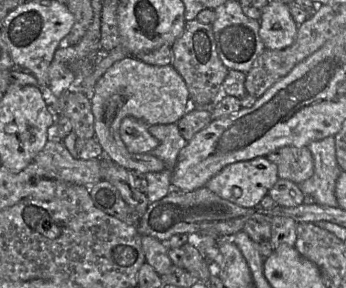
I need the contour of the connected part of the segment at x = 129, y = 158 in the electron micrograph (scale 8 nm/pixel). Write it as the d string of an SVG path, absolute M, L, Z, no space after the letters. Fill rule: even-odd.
M134 56L119 60L104 73L94 87L91 103L95 138L105 156L130 171L143 174L165 170L164 162L149 153L130 152L120 136L121 122L132 116L148 125L177 123L191 107L187 85L173 65L155 66Z

